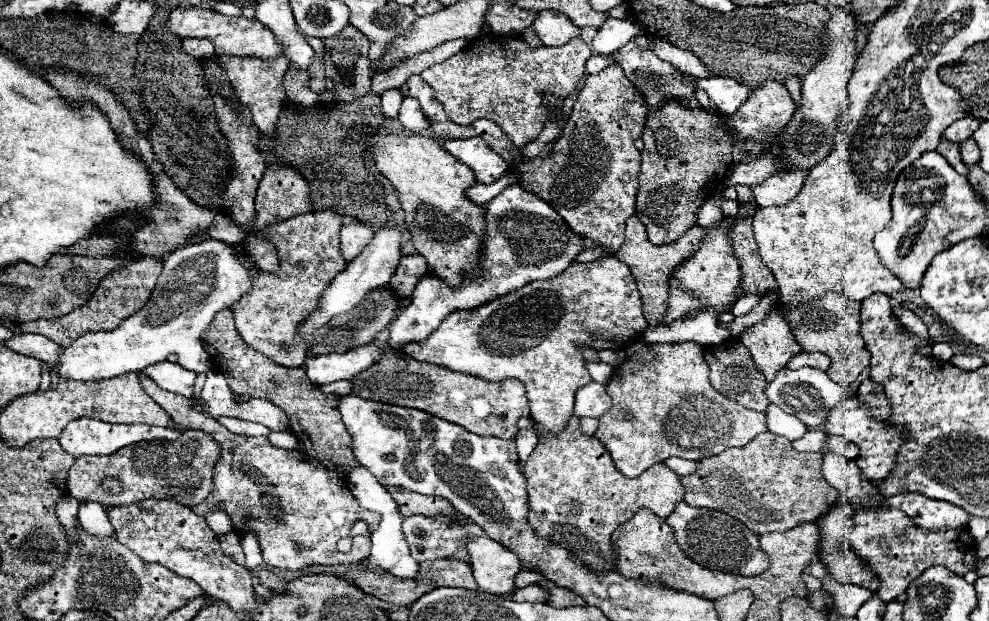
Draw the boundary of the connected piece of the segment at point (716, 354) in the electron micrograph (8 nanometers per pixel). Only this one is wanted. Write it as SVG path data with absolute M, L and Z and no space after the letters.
M728 338L726 342L722 342L718 346L706 346L704 348L704 356L706 356L706 362L710 366L710 382L712 382L712 386L720 394L724 394L730 400L740 402L742 406L748 406L752 410L758 410L758 412L764 412L768 408L770 400L764 394L766 378L754 366L748 348L744 348L744 344L740 344L738 338Z

